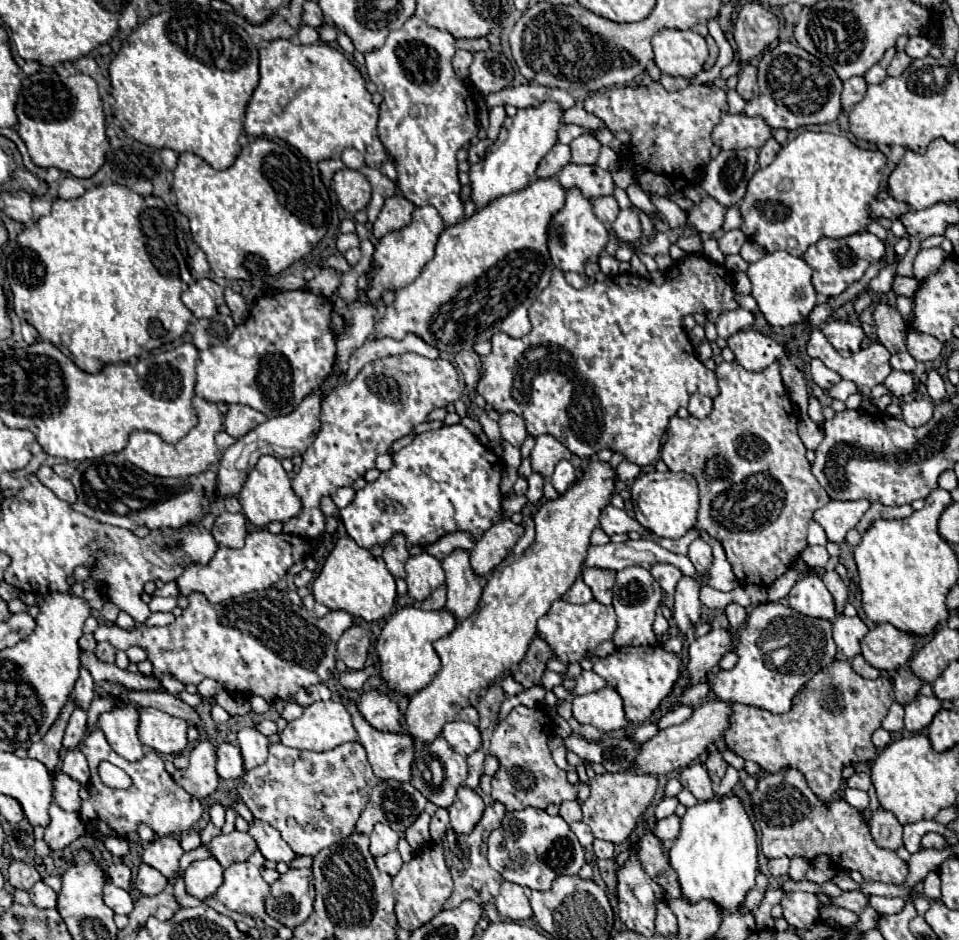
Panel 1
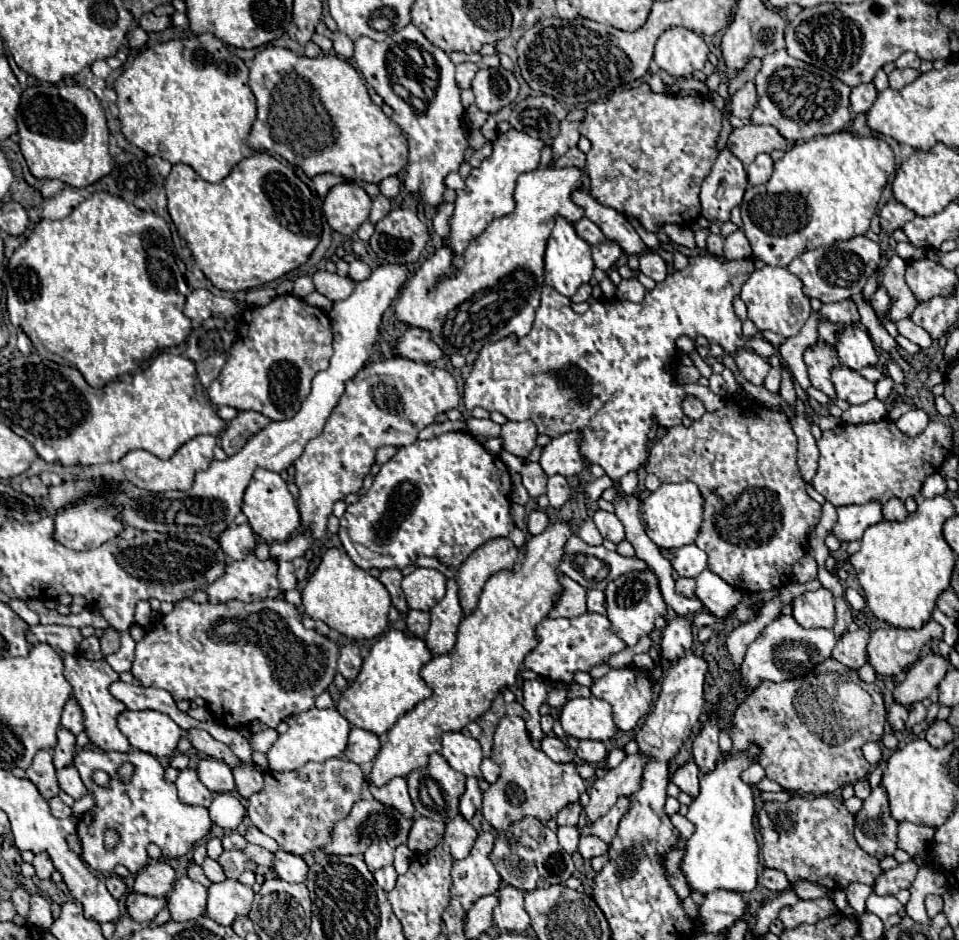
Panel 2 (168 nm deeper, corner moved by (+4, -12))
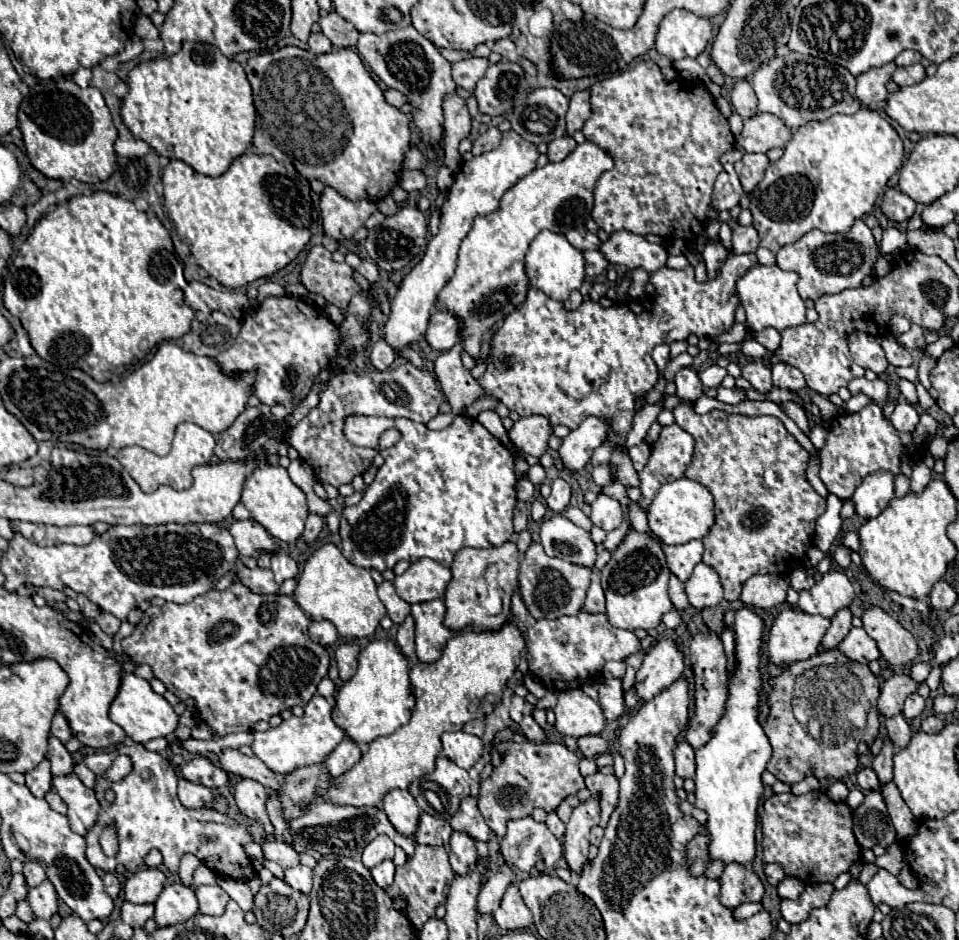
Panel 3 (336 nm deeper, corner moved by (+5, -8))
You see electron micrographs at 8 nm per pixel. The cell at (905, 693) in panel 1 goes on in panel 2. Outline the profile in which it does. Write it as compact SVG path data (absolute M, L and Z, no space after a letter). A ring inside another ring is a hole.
M893 702L889 706L889 716L887 716L893 732L901 732L905 728L905 720L907 720L907 706Z

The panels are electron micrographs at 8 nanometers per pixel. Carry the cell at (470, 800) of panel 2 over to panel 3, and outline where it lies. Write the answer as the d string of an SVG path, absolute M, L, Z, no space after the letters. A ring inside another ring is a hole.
M466 796L460 802L458 812L450 818L450 826L452 826L452 830L466 832L474 840L488 842L490 828L486 826L486 822L484 822L484 818L482 818L482 814L478 810L478 804L476 804L476 798L474 796Z

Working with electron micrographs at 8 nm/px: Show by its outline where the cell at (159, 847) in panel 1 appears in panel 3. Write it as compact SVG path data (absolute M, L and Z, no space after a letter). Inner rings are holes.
M140 868L138 872L134 872L126 886L126 900L134 902L134 904L146 904L146 902L154 902L158 898L158 894L162 892L166 882L166 876L158 870L158 868Z

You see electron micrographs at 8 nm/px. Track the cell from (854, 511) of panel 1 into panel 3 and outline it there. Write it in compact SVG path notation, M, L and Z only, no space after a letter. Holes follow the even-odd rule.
M874 472L872 476L866 476L856 488L852 502L856 508L856 514L864 520L876 518L894 498L894 476L888 476L888 472Z

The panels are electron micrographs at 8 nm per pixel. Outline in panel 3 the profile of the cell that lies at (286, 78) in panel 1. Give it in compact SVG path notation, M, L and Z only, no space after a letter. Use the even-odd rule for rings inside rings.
M284 46L276 52L264 52L264 54L256 54L248 60L246 64L246 76L252 84L254 90L254 106L256 106L256 130L254 130L254 148L256 154L272 154L276 160L284 165L294 164L294 168L306 178L306 180L320 180L324 186L332 186L336 188L342 196L350 198L350 200L382 200L384 196L390 194L390 190L398 184L398 174L400 174L400 166L404 160L404 154L410 150L410 118L406 114L402 114L400 110L396 110L394 106L386 104L380 86L376 84L376 80L370 76L370 72L364 68L360 56L350 50L350 48L340 48L328 54L312 54L310 50L302 50L296 46Z

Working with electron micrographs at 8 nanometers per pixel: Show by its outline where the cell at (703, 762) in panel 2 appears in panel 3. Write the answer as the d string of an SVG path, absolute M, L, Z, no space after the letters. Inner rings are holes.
M696 634L690 640L690 652L692 652L692 664L694 664L694 696L696 696L696 712L694 718L688 724L686 740L694 750L702 748L712 736L714 728L724 716L726 710L726 696L728 696L728 674L726 674L726 654L722 648L722 642L714 634Z

